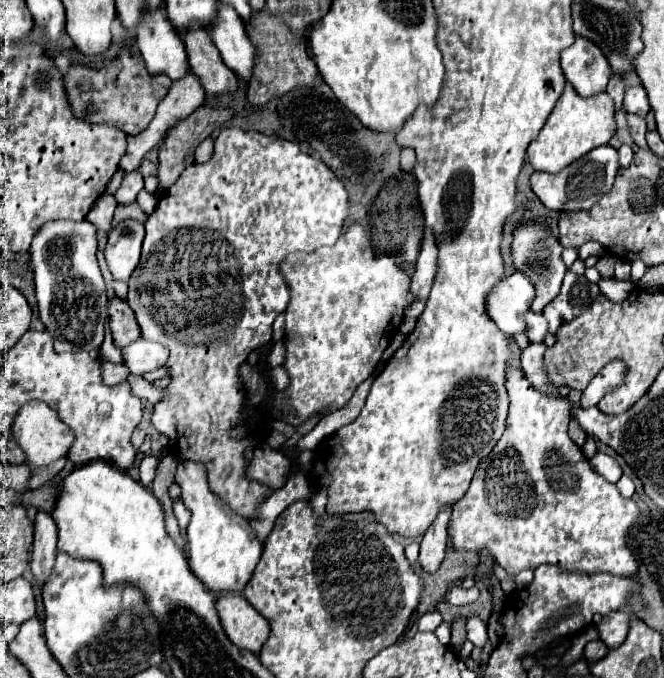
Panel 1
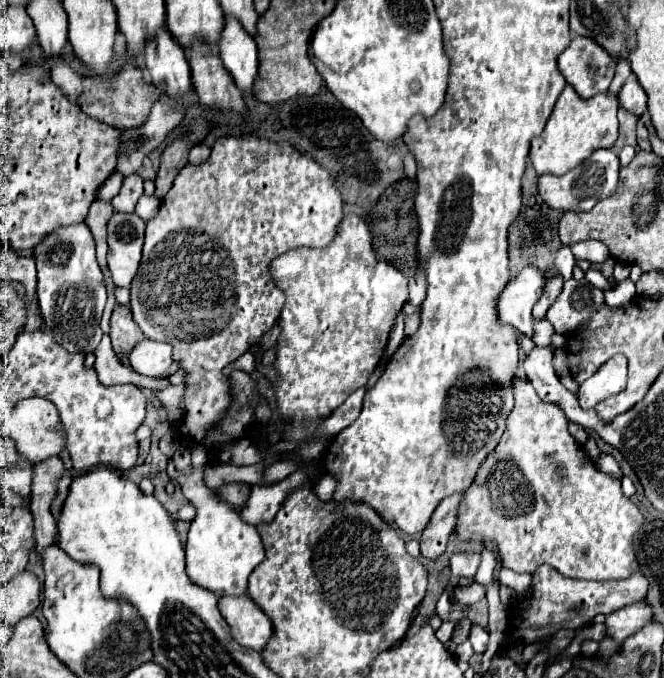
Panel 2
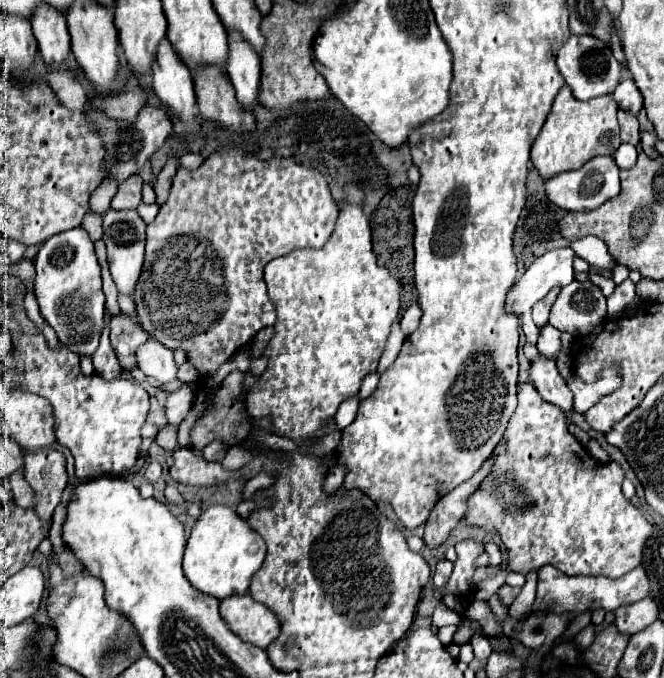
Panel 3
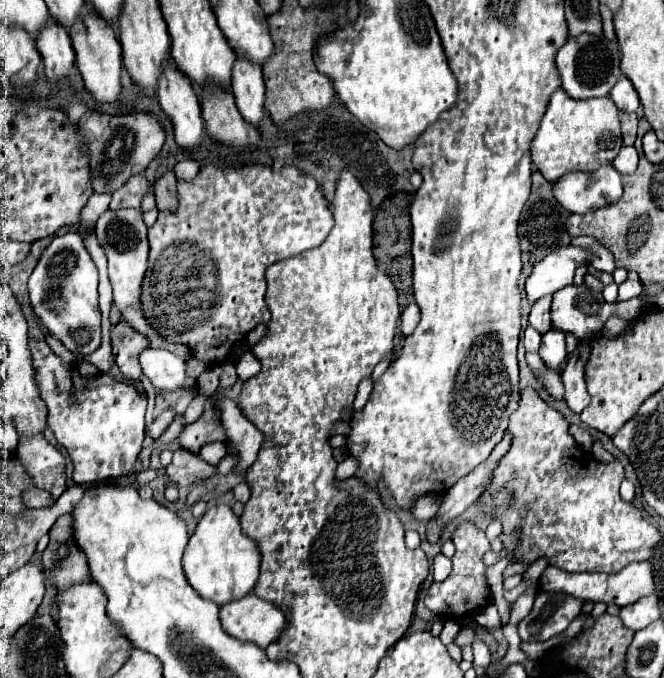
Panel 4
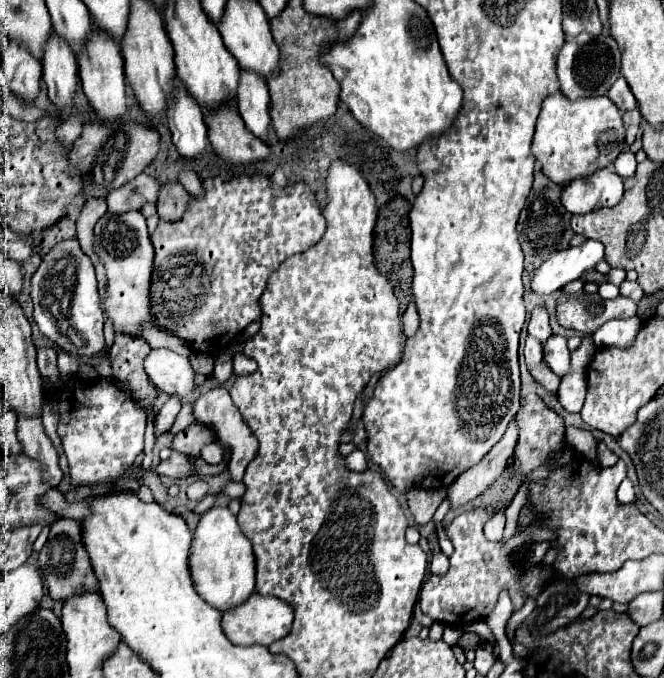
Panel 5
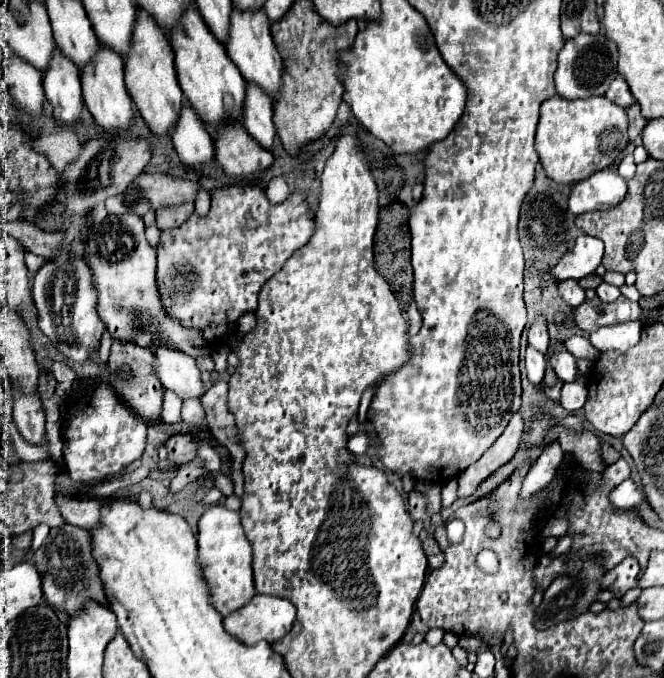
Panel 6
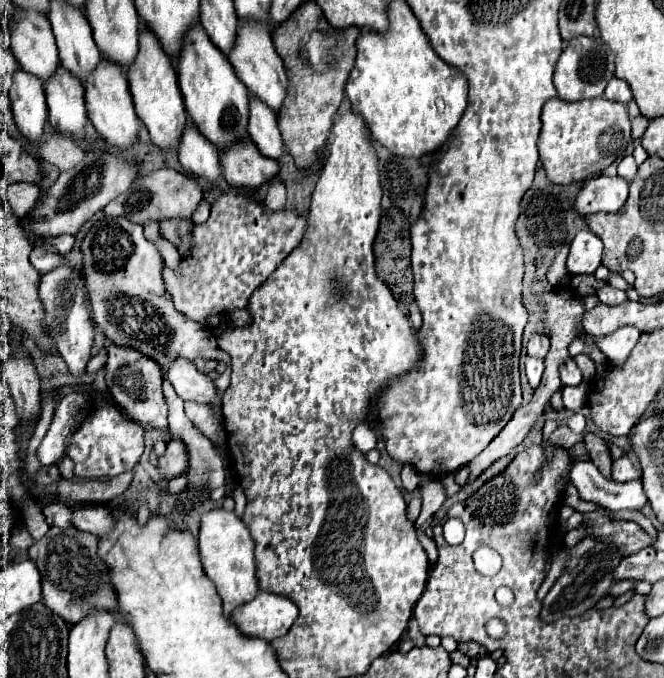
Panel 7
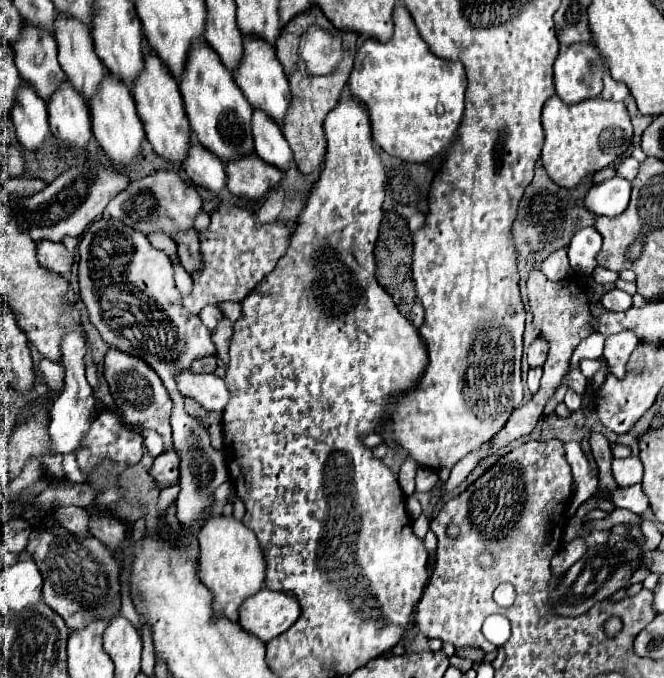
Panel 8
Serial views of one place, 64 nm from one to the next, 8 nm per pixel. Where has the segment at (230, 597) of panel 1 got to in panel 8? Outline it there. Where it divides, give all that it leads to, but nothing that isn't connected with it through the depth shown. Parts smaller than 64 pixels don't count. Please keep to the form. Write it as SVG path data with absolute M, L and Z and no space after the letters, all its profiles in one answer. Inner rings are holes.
M262 588L240 606L240 628L262 642L270 642L286 632L300 616L300 604L294 596Z

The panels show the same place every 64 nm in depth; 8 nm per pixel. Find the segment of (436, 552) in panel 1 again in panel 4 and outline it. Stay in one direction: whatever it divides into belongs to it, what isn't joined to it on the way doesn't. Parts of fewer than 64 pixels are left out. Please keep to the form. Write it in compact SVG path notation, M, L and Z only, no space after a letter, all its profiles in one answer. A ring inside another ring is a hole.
M506 432L504 438L492 450L492 454L478 468L474 468L468 476L460 478L460 482L456 482L452 486L454 490L450 488L444 494L444 502L442 502L436 518L432 518L428 522L428 532L426 532L428 542L438 542L440 534L442 534L442 528L446 526L446 522L452 520L452 518L456 518L458 514L462 514L472 502L476 502L480 498L480 494L488 488L488 482L492 482L494 466L510 450L510 446L512 446L510 440L512 440L512 434Z

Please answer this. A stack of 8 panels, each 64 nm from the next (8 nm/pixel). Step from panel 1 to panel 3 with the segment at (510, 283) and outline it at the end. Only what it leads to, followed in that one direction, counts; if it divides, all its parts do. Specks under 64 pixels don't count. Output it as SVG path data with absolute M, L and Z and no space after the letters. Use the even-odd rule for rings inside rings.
M556 248L556 250L550 250L544 256L540 256L538 260L534 260L532 266L524 272L524 276L518 278L518 282L512 286L512 290L508 294L508 310L510 312L516 312L518 316L524 316L524 318L520 318L522 320L522 330L524 330L524 334L526 334L526 338L528 338L530 344L536 344L538 342L538 334L540 334L540 330L534 326L534 322L530 318L532 306L538 300L542 300L552 288L568 286L574 280L574 268L572 268L574 258L576 258L576 252L572 248Z

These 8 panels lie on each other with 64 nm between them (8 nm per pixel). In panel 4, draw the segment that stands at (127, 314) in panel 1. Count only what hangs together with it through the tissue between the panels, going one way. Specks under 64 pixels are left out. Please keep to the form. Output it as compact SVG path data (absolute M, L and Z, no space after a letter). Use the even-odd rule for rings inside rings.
M120 322L112 328L112 354L116 360L116 366L120 368L120 374L126 380L140 382L142 370L140 370L140 352L148 348L148 340L138 334L128 324Z

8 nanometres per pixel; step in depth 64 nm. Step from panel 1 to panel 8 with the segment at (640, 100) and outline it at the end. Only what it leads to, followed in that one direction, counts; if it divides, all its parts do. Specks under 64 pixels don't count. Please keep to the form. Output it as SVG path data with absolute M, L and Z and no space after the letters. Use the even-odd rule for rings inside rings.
M606 74L604 76L604 88L602 88L600 96L606 98L606 100L624 100L624 98L630 96L630 92L628 92L624 82L618 82L618 80L614 80L612 76Z

